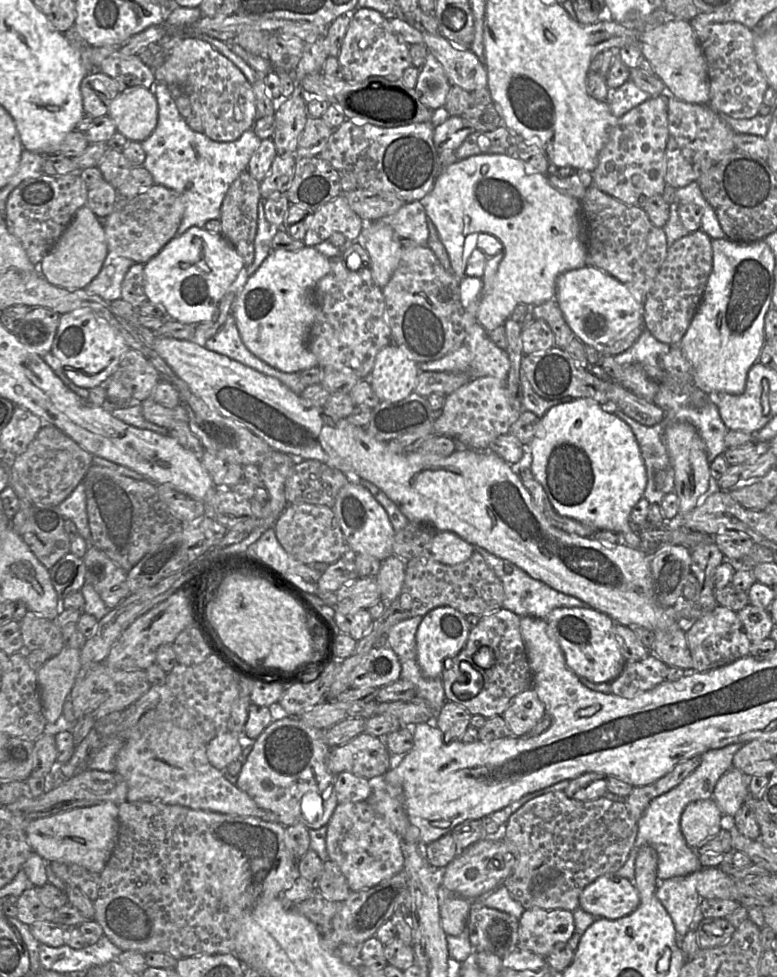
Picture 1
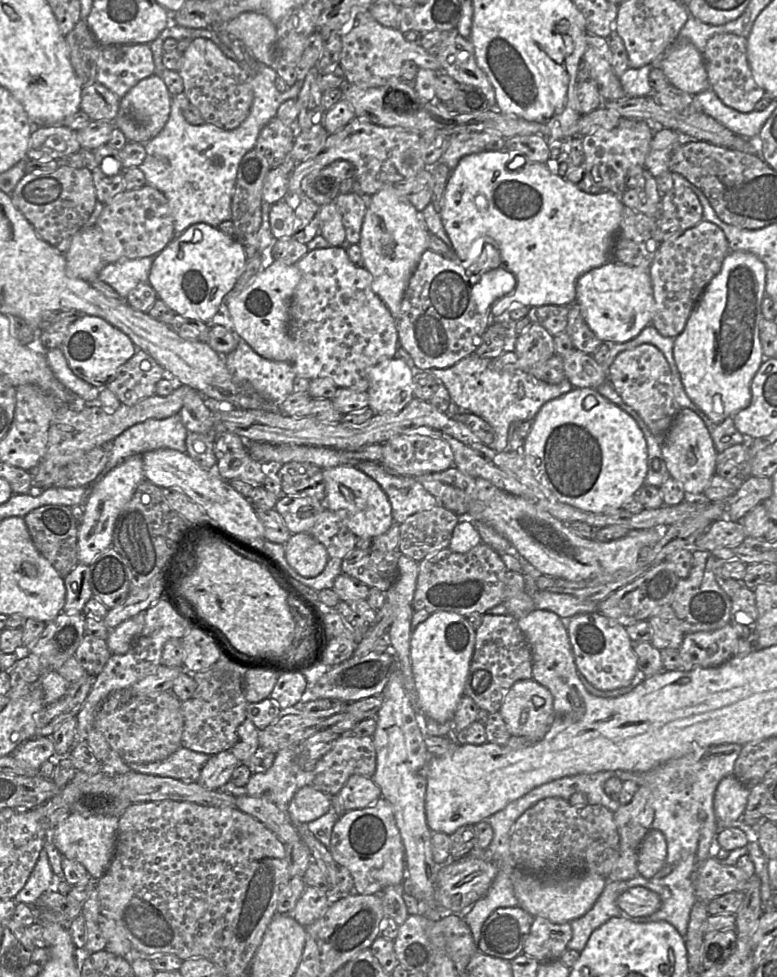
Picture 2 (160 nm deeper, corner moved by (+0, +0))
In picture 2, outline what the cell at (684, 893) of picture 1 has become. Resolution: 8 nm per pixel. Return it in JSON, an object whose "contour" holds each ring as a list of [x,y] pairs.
{"contour":[[[690,855],[680,861],[675,871],[675,878],[680,879],[678,886],[671,889],[661,890],[656,884],[660,878],[651,878],[646,881],[644,888],[656,892],[661,899],[661,907],[658,911],[649,916],[629,917],[633,922],[656,922],[666,921],[674,926],[682,937],[685,937],[688,930],[688,922],[693,904],[696,901],[694,890],[694,872],[697,866],[703,861],[697,861],[695,855]]]}

